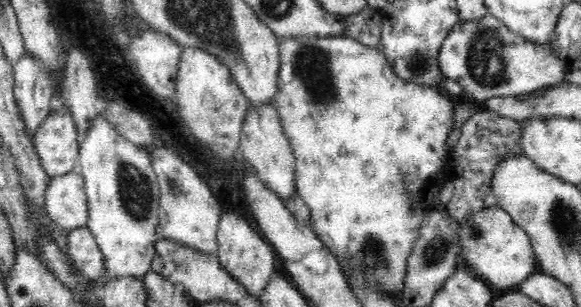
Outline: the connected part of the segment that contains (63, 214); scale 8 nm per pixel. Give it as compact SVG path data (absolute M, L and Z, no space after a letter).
M69 172L51 177L43 199L45 211L54 224L68 231L87 224L88 203L82 175Z

